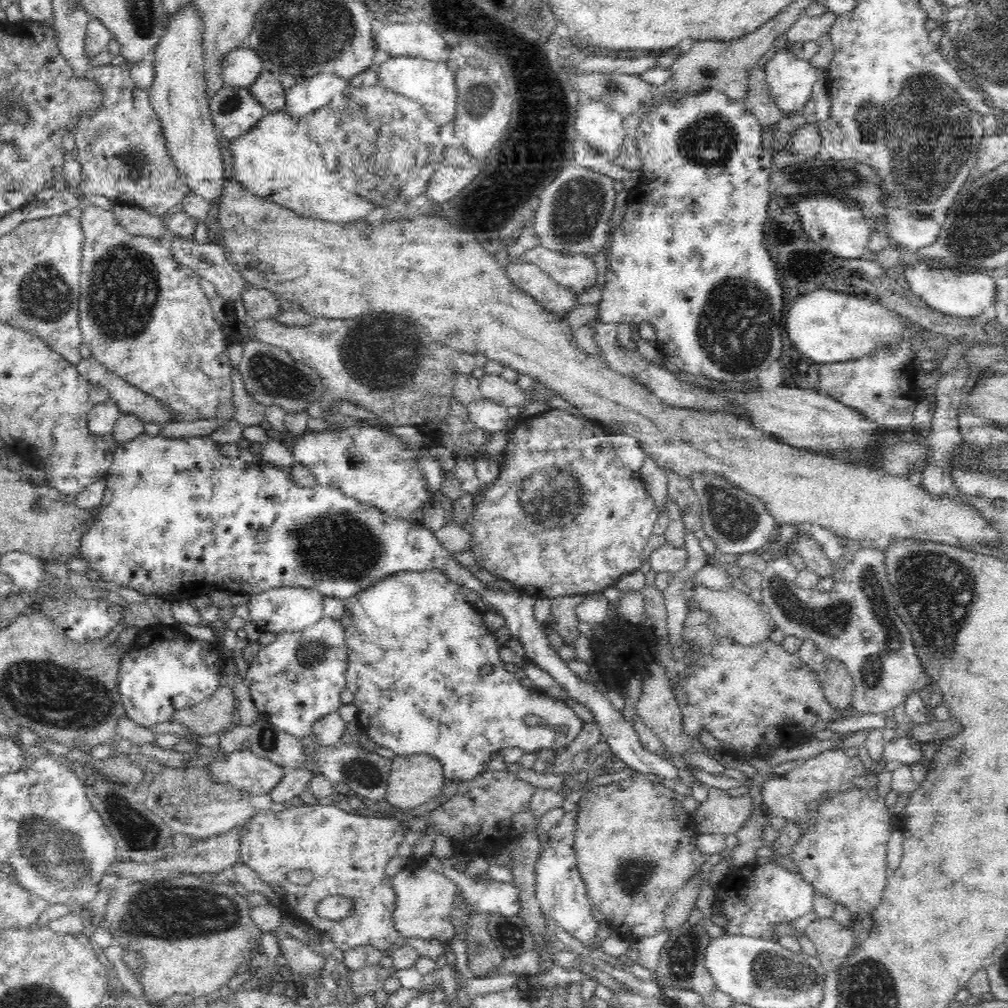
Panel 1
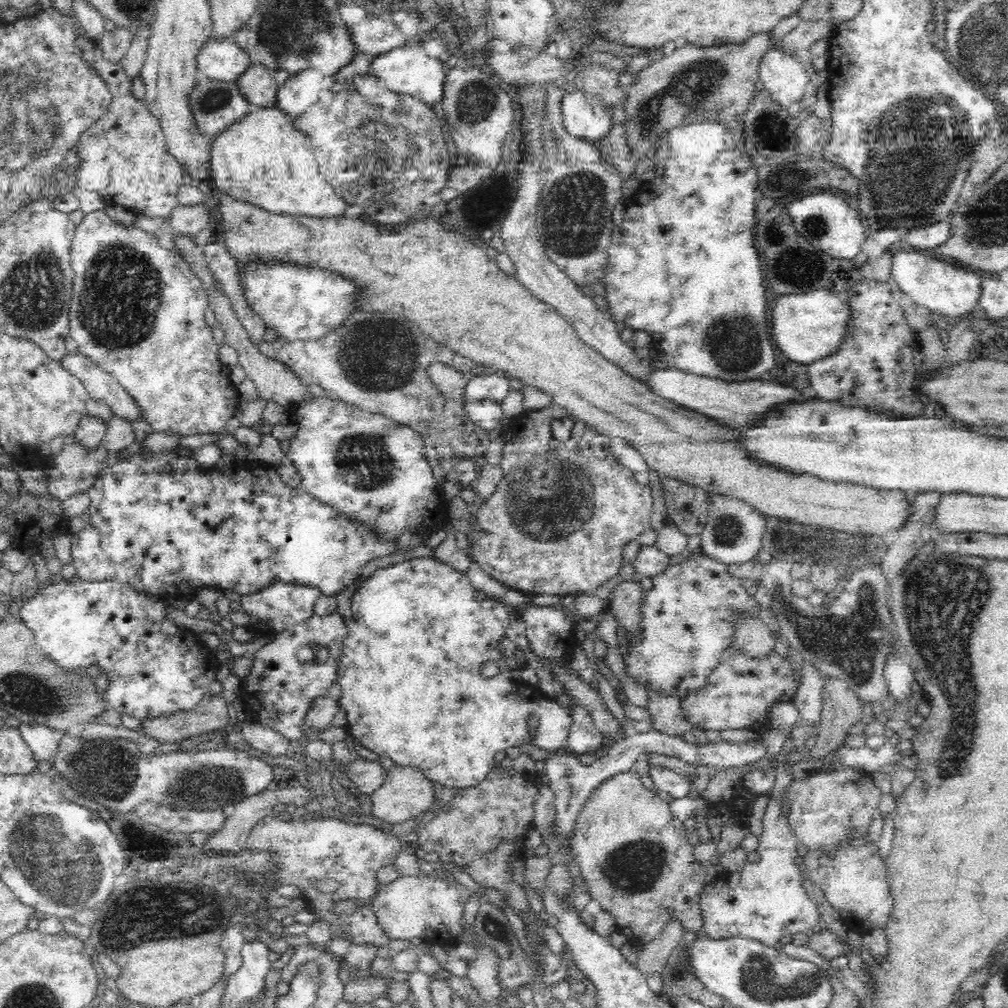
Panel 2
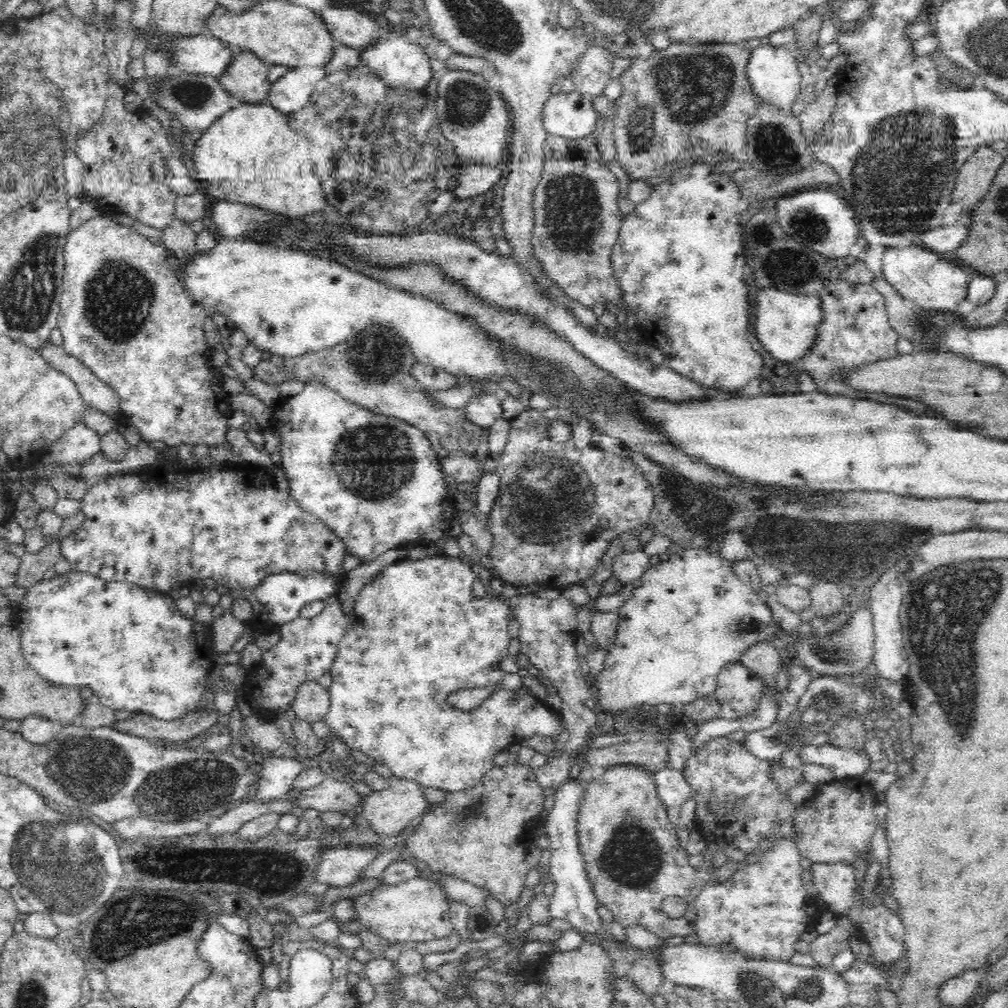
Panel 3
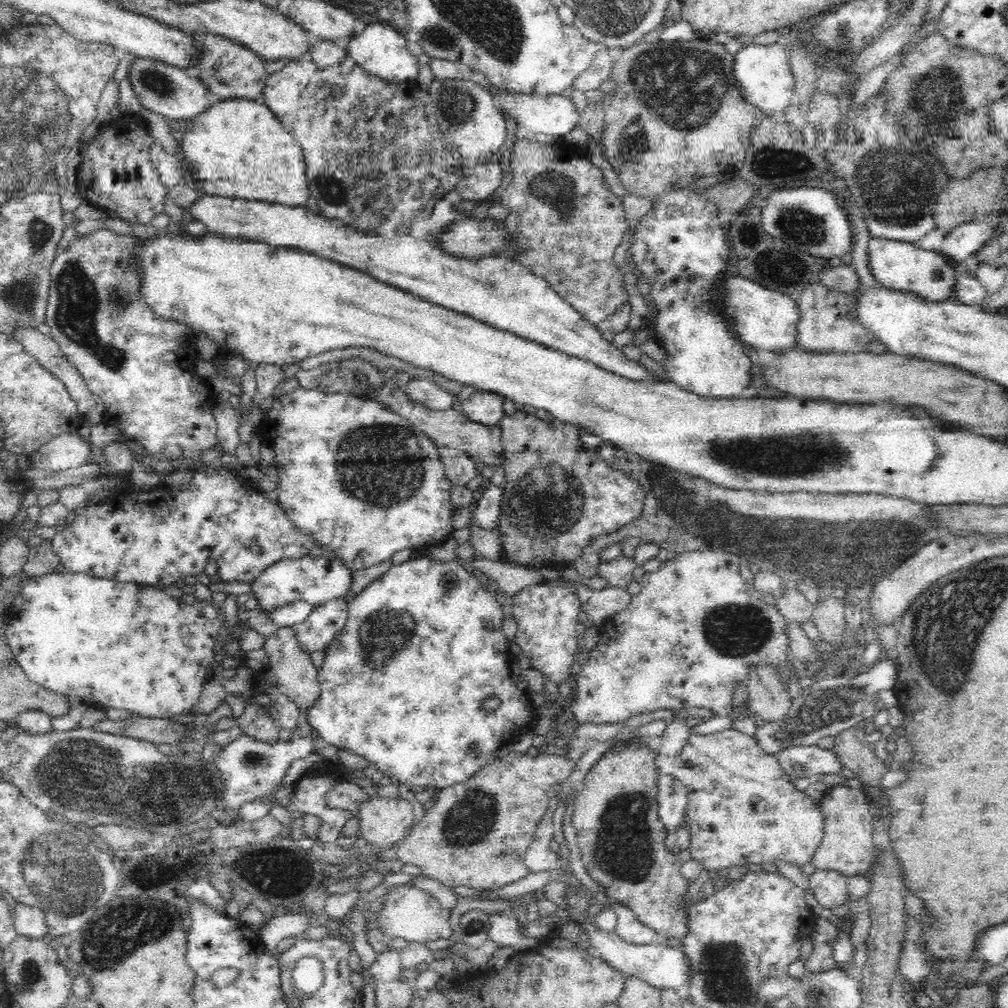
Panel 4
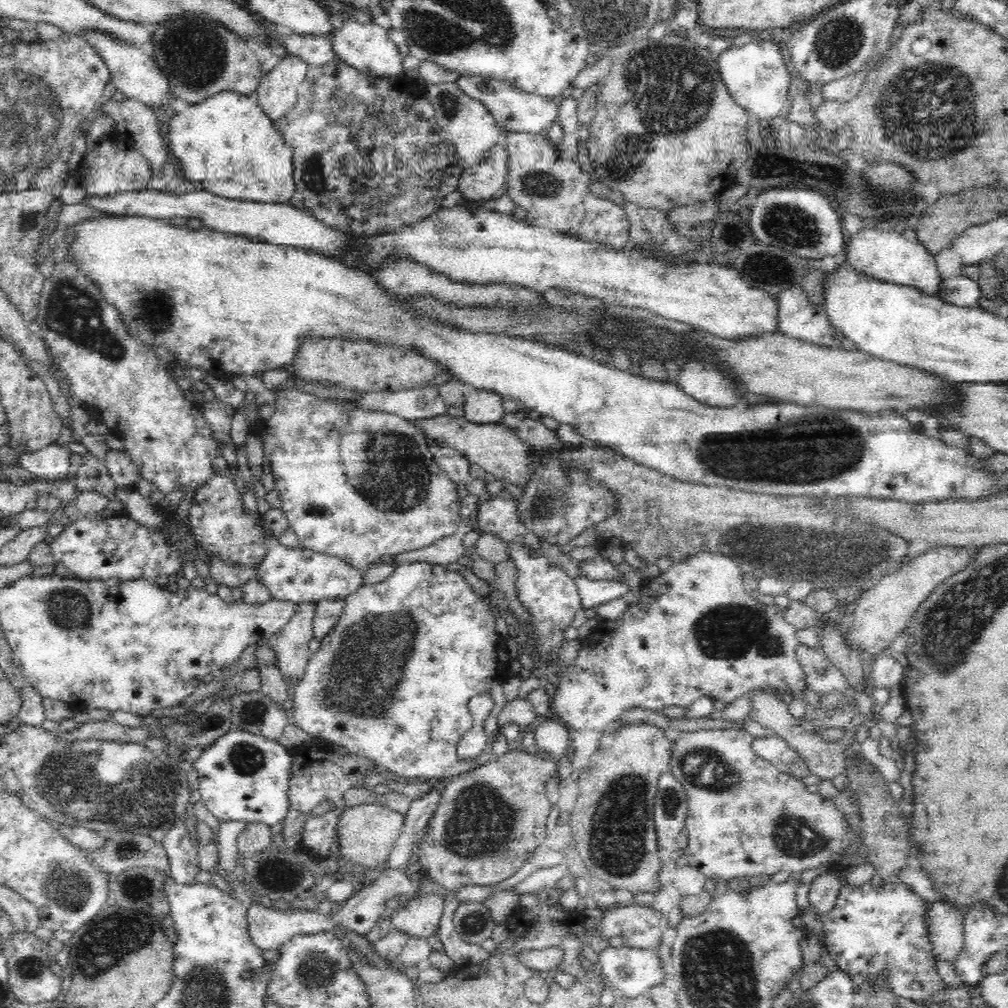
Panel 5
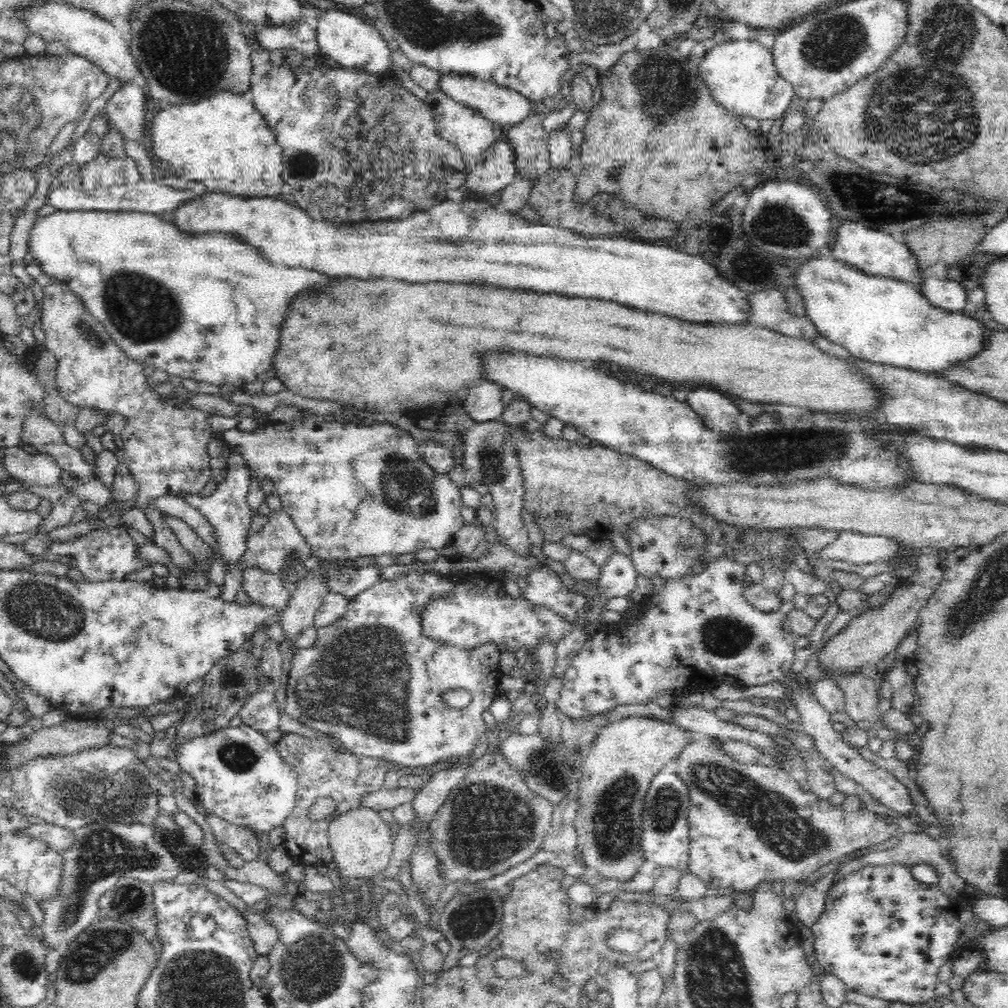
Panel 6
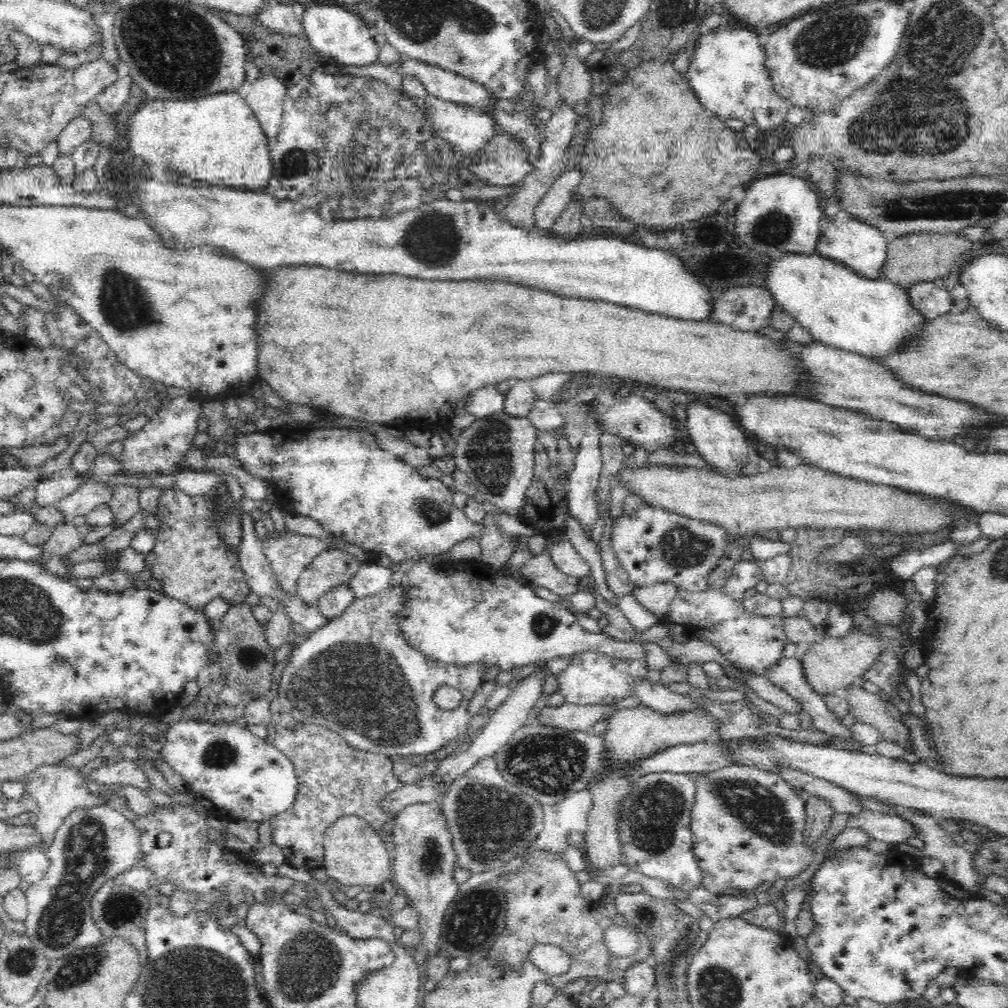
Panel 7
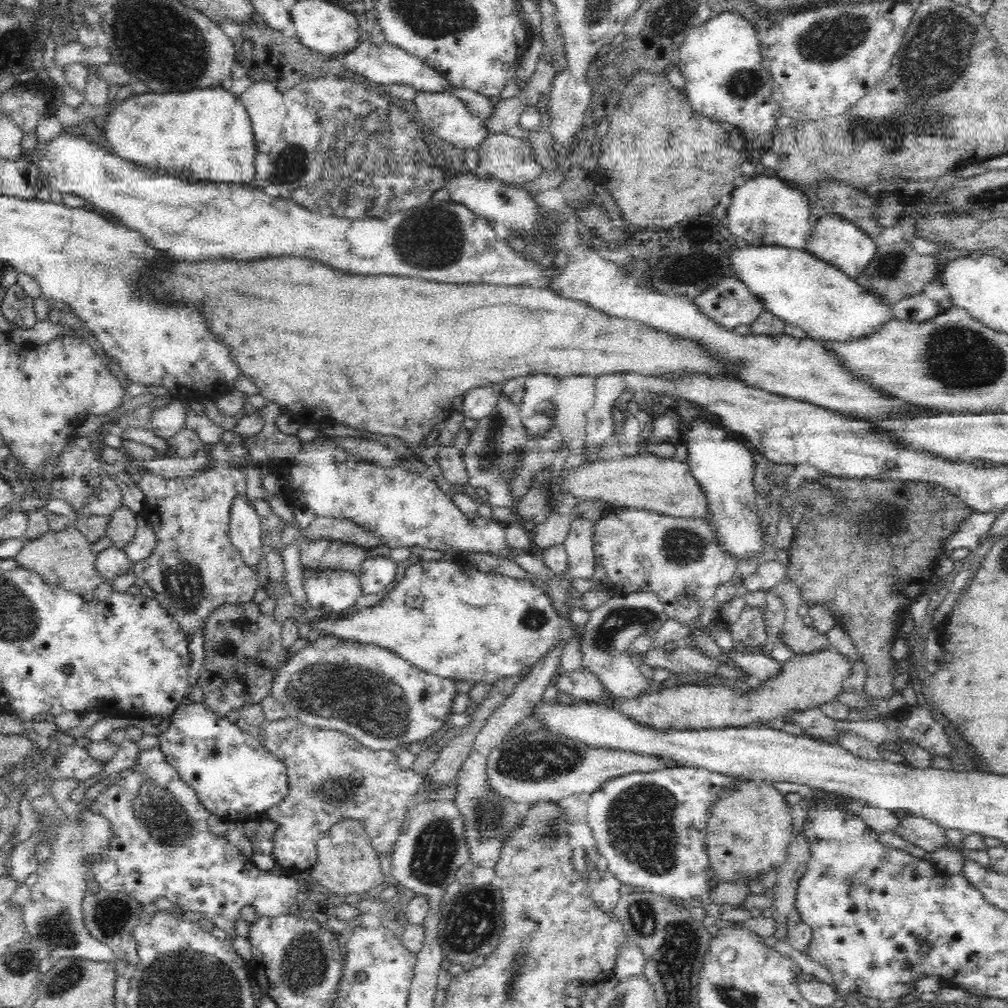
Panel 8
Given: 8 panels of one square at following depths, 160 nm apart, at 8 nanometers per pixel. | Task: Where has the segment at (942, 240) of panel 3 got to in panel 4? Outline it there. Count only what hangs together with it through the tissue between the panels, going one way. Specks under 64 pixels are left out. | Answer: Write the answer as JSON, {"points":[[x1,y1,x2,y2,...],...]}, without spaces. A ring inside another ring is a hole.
{"points":[[996,216,985,217,982,220,964,220,944,234,939,252,951,262,960,263,966,257,972,257,984,243,987,243,996,224]]}

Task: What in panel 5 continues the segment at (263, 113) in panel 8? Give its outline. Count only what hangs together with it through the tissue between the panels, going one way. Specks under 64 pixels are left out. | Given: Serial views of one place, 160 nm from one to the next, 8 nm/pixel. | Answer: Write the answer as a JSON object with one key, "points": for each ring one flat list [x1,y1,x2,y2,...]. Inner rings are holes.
{"points":[[286,56,271,71,263,75,256,100,273,120,294,108,298,99,298,87,308,74,309,64,298,58]]}

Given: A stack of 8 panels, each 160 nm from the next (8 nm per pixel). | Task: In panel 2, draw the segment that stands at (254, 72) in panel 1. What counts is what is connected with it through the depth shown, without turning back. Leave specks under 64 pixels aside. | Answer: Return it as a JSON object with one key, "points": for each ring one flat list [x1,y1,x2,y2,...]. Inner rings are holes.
{"points":[[211,37,200,50,198,68,210,79,237,82,253,64,250,55,234,41]]}

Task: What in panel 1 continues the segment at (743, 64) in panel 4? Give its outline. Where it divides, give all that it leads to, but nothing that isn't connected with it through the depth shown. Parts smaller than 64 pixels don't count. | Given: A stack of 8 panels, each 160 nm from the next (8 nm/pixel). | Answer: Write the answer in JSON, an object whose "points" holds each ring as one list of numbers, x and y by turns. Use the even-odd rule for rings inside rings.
{"points":[[790,50,772,51,766,58,764,72,771,96,782,114,801,113,818,80,810,61,796,57]]}

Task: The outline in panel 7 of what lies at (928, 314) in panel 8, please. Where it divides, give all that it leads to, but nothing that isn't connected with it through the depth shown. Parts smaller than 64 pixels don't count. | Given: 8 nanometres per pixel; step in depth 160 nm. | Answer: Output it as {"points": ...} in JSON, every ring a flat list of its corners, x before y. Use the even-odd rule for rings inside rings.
{"points":[[922,281,908,288,912,304,927,316,928,320,948,314,954,310,952,294,945,288,938,288,933,281]]}

